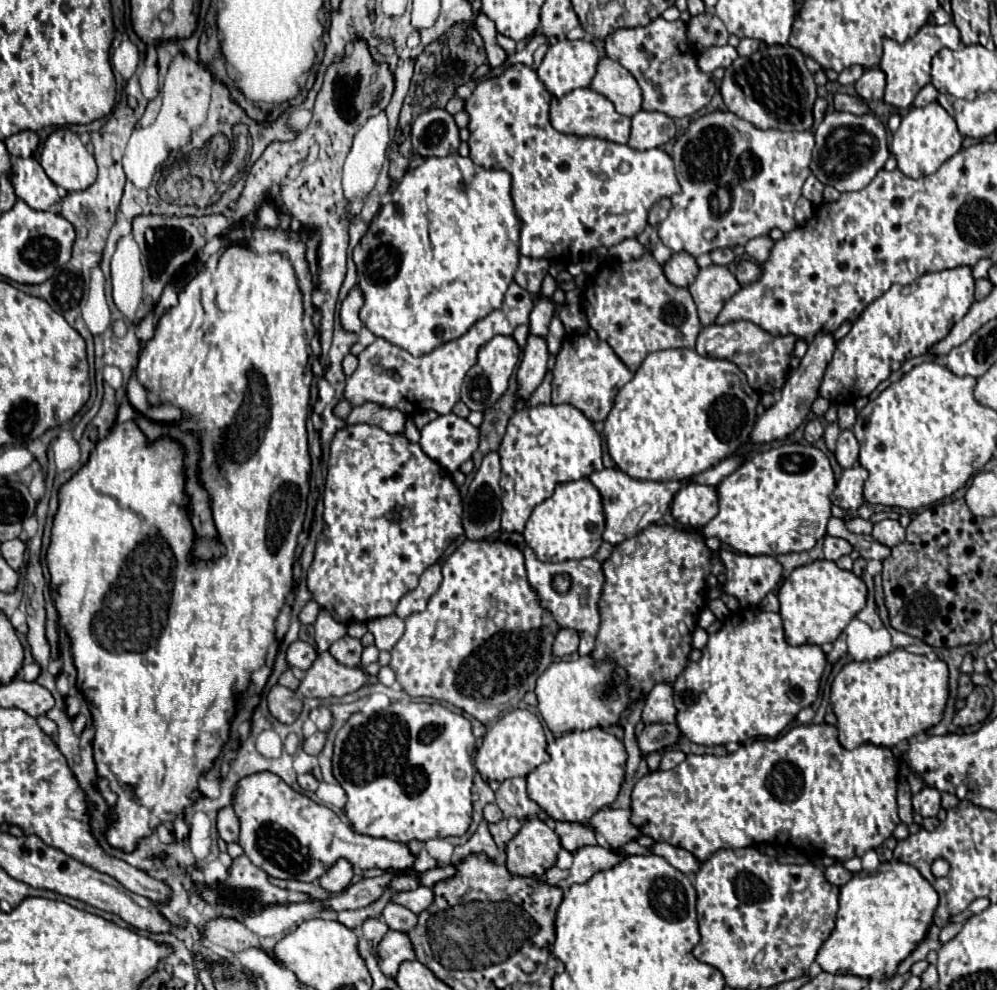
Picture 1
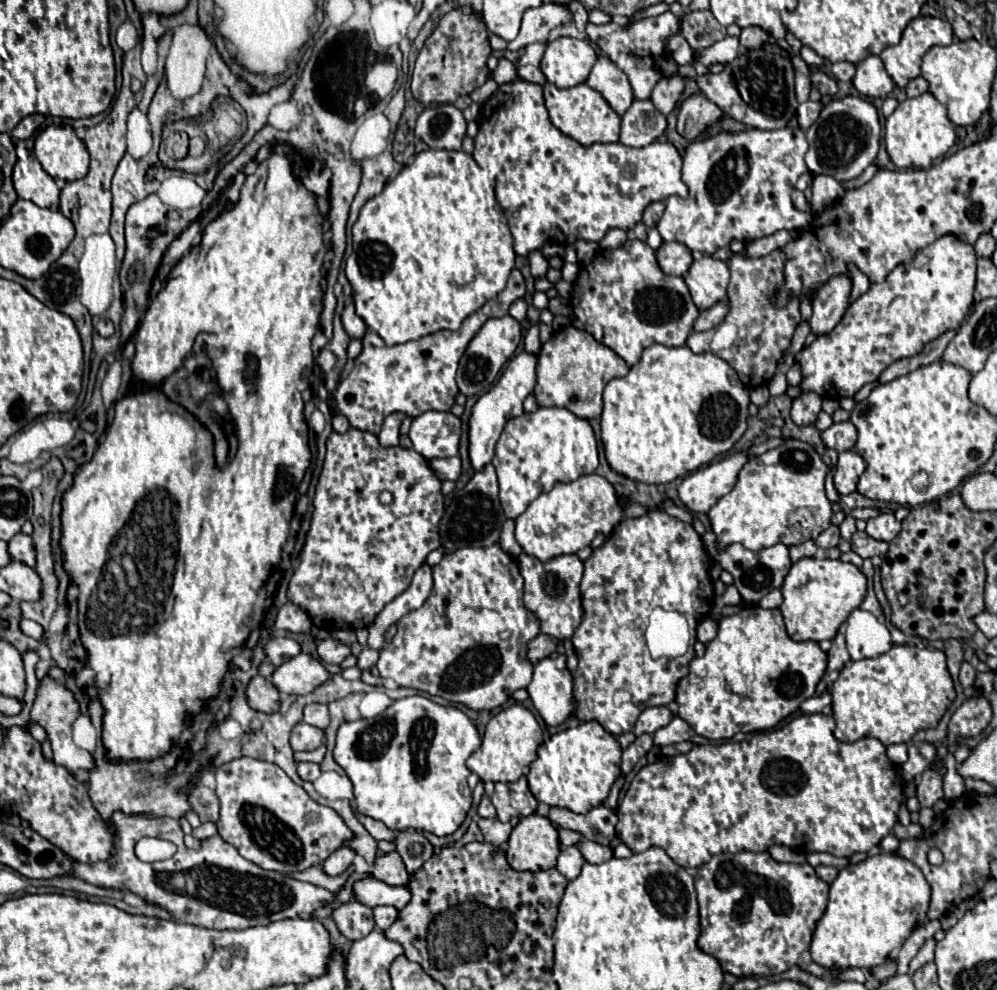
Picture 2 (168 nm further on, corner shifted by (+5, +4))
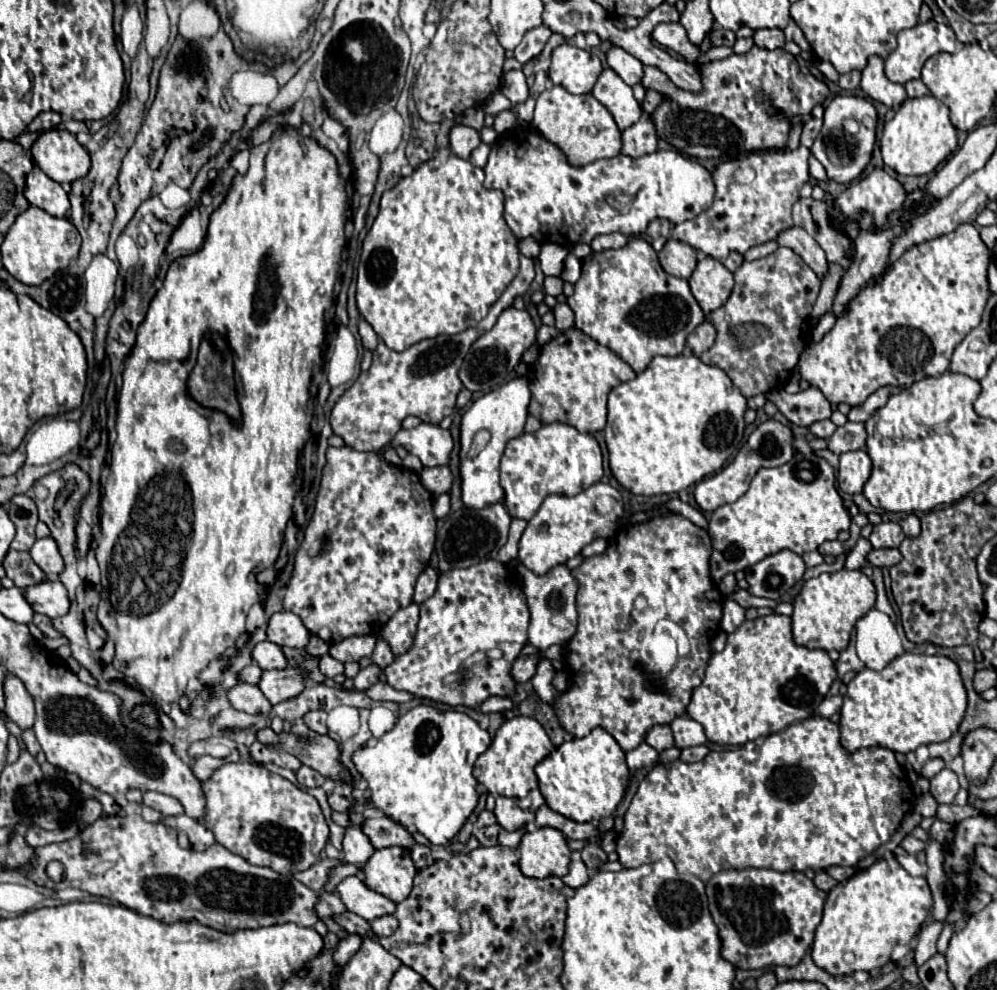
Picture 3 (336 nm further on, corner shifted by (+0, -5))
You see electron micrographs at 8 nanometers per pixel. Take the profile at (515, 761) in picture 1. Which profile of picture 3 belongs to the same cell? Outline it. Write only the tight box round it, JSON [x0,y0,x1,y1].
[473,716,553,798]

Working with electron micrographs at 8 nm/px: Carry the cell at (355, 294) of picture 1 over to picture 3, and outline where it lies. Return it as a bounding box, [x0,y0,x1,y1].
[359,320,377,350]

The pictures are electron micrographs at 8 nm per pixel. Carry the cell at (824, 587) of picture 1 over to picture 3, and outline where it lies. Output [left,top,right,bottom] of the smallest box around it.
[793,570,875,650]

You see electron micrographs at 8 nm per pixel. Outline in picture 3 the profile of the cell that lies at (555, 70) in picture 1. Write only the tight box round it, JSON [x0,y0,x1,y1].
[549,42,603,94]

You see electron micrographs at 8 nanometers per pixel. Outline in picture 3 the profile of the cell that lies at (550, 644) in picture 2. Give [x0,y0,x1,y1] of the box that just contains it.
[511,656,537,682]

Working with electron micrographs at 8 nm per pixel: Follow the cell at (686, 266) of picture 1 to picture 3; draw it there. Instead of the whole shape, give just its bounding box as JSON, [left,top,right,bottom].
[659,238,697,280]

